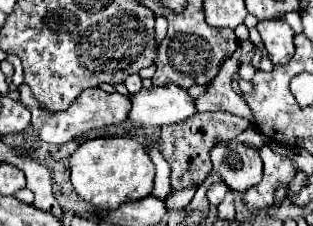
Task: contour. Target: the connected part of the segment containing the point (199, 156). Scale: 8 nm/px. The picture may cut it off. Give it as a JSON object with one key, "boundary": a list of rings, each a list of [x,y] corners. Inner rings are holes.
{"boundary":[[[222,111],[216,113],[196,113],[192,119],[186,119],[184,123],[174,123],[174,125],[164,125],[160,129],[160,149],[164,159],[170,163],[170,187],[172,191],[182,191],[186,187],[198,187],[204,183],[204,179],[210,175],[212,171],[212,163],[210,163],[210,149],[218,143],[218,141],[228,141],[238,137],[242,131],[246,131],[250,127],[250,123],[242,117],[236,115],[228,115]]]}

